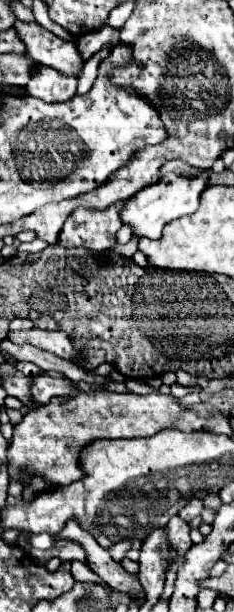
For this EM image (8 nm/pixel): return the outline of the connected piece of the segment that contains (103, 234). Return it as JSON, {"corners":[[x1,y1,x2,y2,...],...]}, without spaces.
{"corners":[[127,199,123,203,115,203,115,207,107,207,107,211,87,211,85,207,79,207,79,211,73,211,69,219,65,219,63,229,59,233,59,245,63,247,85,247,93,251,107,251,117,243,117,231,123,223,119,223,119,207,125,207]]}

